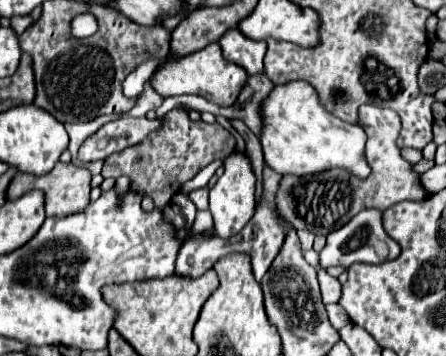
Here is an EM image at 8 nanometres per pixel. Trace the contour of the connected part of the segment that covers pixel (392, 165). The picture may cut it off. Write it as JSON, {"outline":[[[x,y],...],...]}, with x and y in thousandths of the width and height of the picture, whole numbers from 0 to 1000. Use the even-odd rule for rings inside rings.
{"outline":[[[816,292],[807,298],[807,348],[825,376],[821,444],[830,455],[834,489],[821,506],[803,506],[789,489],[776,489],[776,478],[735,478],[722,489],[695,489],[677,500],[637,494],[632,522],[623,534],[623,584],[632,590],[632,601],[641,601],[641,618],[655,640],[695,646],[704,657],[717,652],[735,663],[740,652],[780,629],[812,590],[865,590],[901,562],[951,562],[964,551],[946,528],[942,489],[928,483],[924,461],[901,444],[897,416],[888,410],[897,365],[892,320],[870,303]]]}

